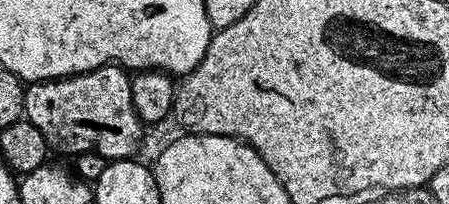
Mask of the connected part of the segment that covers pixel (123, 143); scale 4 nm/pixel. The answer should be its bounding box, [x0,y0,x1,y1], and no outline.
[24,64,145,160]

